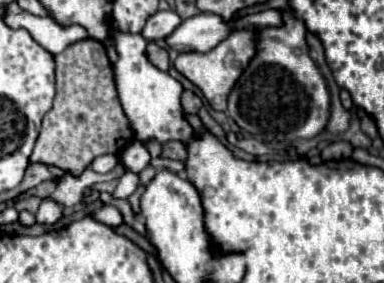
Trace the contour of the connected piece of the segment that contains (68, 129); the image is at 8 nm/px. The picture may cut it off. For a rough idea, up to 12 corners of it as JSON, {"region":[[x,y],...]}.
{"region":[[102,42],[56,54],[32,162],[80,176],[134,140]]}

